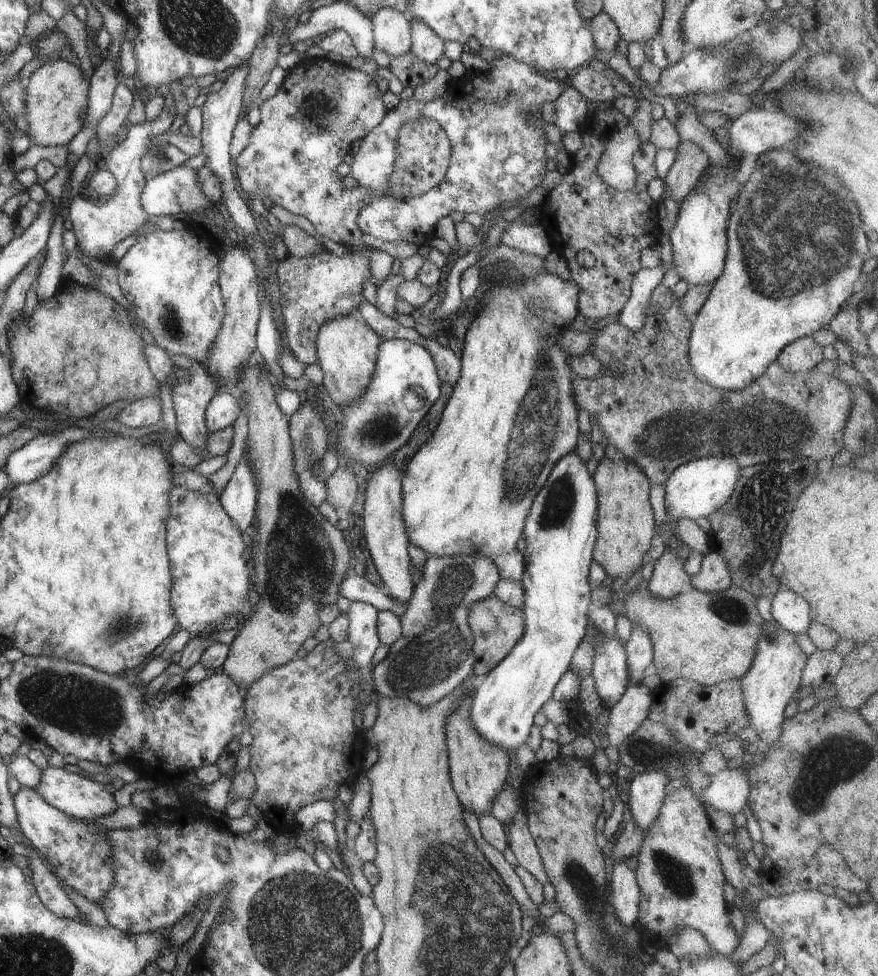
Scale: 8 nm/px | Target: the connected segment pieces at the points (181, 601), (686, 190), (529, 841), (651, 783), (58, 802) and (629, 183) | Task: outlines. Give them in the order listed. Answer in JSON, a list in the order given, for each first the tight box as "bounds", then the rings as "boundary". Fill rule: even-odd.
[{"bounds":[166,485,252,636],"boundary":[[[174,485],[168,494],[170,516],[166,523],[166,546],[170,558],[172,588],[170,602],[178,626],[188,630],[191,636],[220,626],[228,616],[245,613],[249,609],[248,592],[252,586],[252,574],[248,535],[240,532],[238,524],[224,512],[219,497],[212,493],[188,490]]]},{"bounds":[664,141,710,204],"boundary":[[[681,141],[675,152],[675,161],[664,182],[670,196],[680,204],[692,192],[705,168],[710,166],[710,160],[708,154],[694,142]]]},{"bounds":[509,807,549,885],"boundary":[[[524,807],[514,816],[509,832],[509,847],[515,854],[519,865],[528,870],[538,882],[541,882],[543,885],[546,884],[549,878],[544,870],[542,857],[538,852],[538,848],[536,848],[534,836],[532,836],[527,824]]]},{"bounds":[628,770,669,832],"boundary":[[[664,770],[635,775],[629,791],[628,808],[642,832],[648,832],[652,822],[658,818],[667,795],[666,784],[669,780]]]},{"bounds":[35,767,119,821],"boundary":[[[46,767],[40,776],[40,784],[35,789],[48,804],[52,804],[60,812],[82,821],[95,820],[112,814],[119,808],[113,794],[107,791],[104,784],[78,773],[68,772],[63,768]]]},{"bounds":[597,123,641,191],"boundary":[[[631,123],[611,134],[604,150],[597,155],[598,176],[618,191],[632,190],[637,178],[634,156],[641,143]]]}]

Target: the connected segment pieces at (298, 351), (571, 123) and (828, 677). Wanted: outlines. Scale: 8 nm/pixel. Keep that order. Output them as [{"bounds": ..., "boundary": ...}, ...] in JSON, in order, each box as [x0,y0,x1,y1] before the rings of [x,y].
[{"bounds":[277,248,370,364],"boundary":[[[348,248],[347,252],[341,256],[335,255],[328,250],[322,250],[318,254],[310,254],[308,258],[296,258],[288,254],[284,260],[279,261],[277,266],[277,279],[279,282],[283,314],[284,330],[288,339],[290,351],[302,364],[318,364],[318,350],[316,348],[316,337],[320,328],[338,316],[348,316],[356,311],[360,302],[364,300],[362,286],[364,281],[370,278],[370,254],[368,252],[358,252]]]},{"bounds":[554,87,588,134],"boundary":[[[566,87],[566,90],[554,101],[556,107],[556,126],[563,134],[566,132],[578,132],[588,118],[587,99],[574,87]]]},{"bounds":[801,649,844,690],"boundary":[[[818,649],[807,658],[802,671],[801,686],[815,690],[822,684],[830,684],[842,666],[844,666],[844,656],[838,651]]]}]

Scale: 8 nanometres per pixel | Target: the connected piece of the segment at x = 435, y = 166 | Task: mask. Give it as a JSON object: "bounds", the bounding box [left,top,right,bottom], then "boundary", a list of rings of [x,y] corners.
{"bounds":[388,118,451,200],"boundary":[[[416,118],[407,122],[400,128],[400,136],[396,147],[396,160],[394,160],[394,172],[388,180],[390,190],[396,200],[407,200],[426,194],[432,188],[436,188],[451,165],[451,142],[444,128],[436,120],[430,118]]]}

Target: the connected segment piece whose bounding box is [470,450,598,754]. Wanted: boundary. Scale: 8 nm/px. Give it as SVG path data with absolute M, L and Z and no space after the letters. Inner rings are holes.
M576 450L568 452L554 464L548 474L546 484L537 492L530 512L526 516L522 534L526 540L523 552L525 568L521 582L524 587L524 634L514 644L514 648L486 676L476 690L470 706L470 722L474 730L488 740L512 754L522 746L530 734L536 712L544 703L552 699L554 686L562 674L568 671L574 651L585 638L589 623L590 583L588 573L593 560L593 550L597 540L598 494L593 476L586 469L586 463Z

